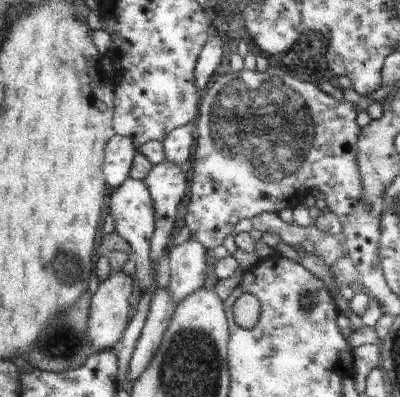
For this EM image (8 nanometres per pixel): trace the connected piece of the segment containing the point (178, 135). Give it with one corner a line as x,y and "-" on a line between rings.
191,122
168,133
162,142
167,161
181,166
192,159
195,151
192,147
194,147
194,140
196,140
196,137
192,135
193,131
196,131
196,125

